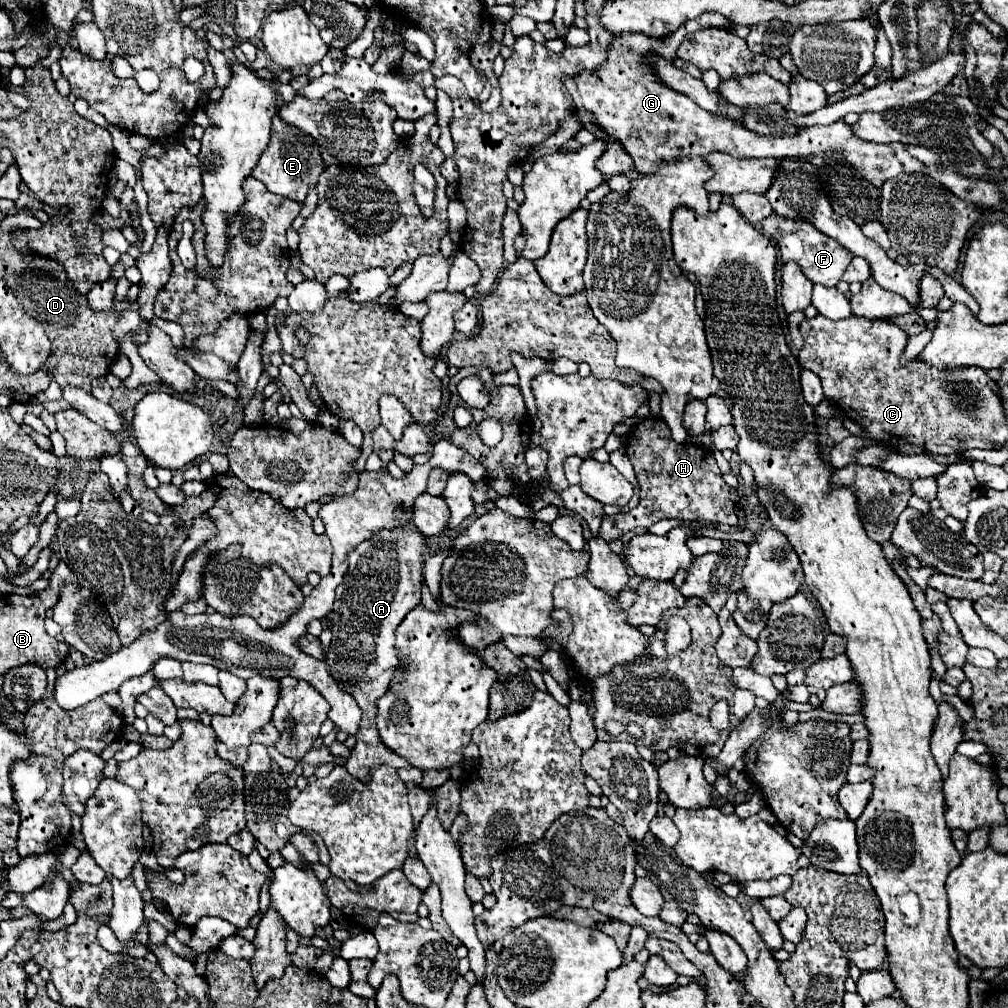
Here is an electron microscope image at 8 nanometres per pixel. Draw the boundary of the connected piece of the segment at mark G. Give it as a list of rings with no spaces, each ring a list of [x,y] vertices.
[[[703,13],[697,19],[683,23],[671,35],[665,35],[665,39],[655,39],[643,33],[613,35],[605,63],[595,71],[581,71],[579,75],[575,75],[573,81],[581,95],[583,107],[597,117],[597,123],[607,131],[607,135],[621,141],[623,149],[631,155],[637,173],[641,175],[655,173],[661,161],[673,161],[679,155],[705,157],[713,151],[727,153],[737,159],[827,155],[831,163],[845,161],[853,165],[875,187],[881,187],[891,177],[897,177],[901,173],[913,173],[919,171],[919,167],[923,167],[923,163],[911,157],[901,143],[883,145],[883,143],[861,143],[861,139],[853,139],[855,135],[851,135],[851,129],[845,121],[799,129],[799,133],[795,135],[759,135],[743,125],[731,123],[725,117],[703,111],[687,95],[681,95],[665,87],[661,79],[655,75],[655,69],[651,69],[653,67],[651,55],[663,57],[665,61],[673,63],[673,59],[677,57],[675,55],[677,47],[689,33],[709,27],[729,29],[729,25],[731,23],[727,23],[723,15]]]

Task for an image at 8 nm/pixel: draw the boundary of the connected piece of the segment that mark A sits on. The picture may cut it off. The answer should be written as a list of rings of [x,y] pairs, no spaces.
[[[413,523],[399,527],[399,531],[379,531],[375,539],[361,543],[349,555],[349,569],[343,583],[337,587],[337,599],[331,617],[333,641],[325,655],[329,673],[349,695],[355,697],[363,711],[357,745],[347,761],[347,771],[357,779],[367,779],[369,769],[375,765],[391,767],[411,767],[403,757],[391,753],[383,747],[377,733],[375,715],[377,699],[387,691],[391,677],[399,667],[399,657],[395,655],[395,629],[411,611],[411,607],[421,603],[421,567],[423,557],[429,551],[427,539],[419,535]]]

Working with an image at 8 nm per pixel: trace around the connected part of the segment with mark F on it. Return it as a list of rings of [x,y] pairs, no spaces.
[[[773,213],[769,219],[765,219],[761,223],[761,229],[763,229],[765,235],[769,235],[775,241],[775,245],[777,245],[777,249],[781,253],[781,261],[783,263],[795,261],[801,267],[803,275],[811,283],[823,283],[825,287],[835,287],[841,281],[847,265],[853,259],[851,251],[847,251],[841,243],[837,243],[835,239],[821,233],[809,221],[801,221],[801,219],[791,221],[791,219],[785,219],[783,215]]]

